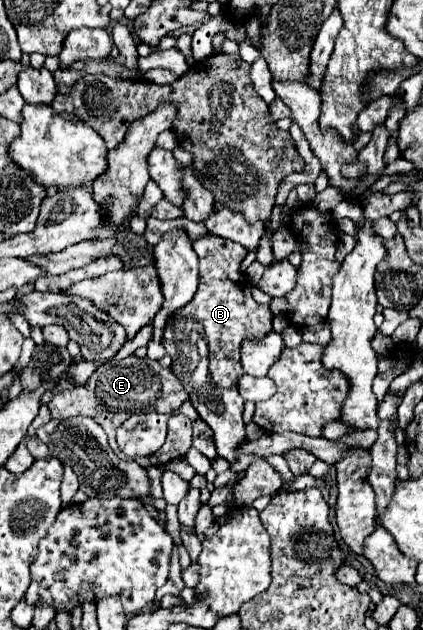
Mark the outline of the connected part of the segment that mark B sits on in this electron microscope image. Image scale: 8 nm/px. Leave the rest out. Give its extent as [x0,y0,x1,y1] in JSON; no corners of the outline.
[163,236,273,464]

